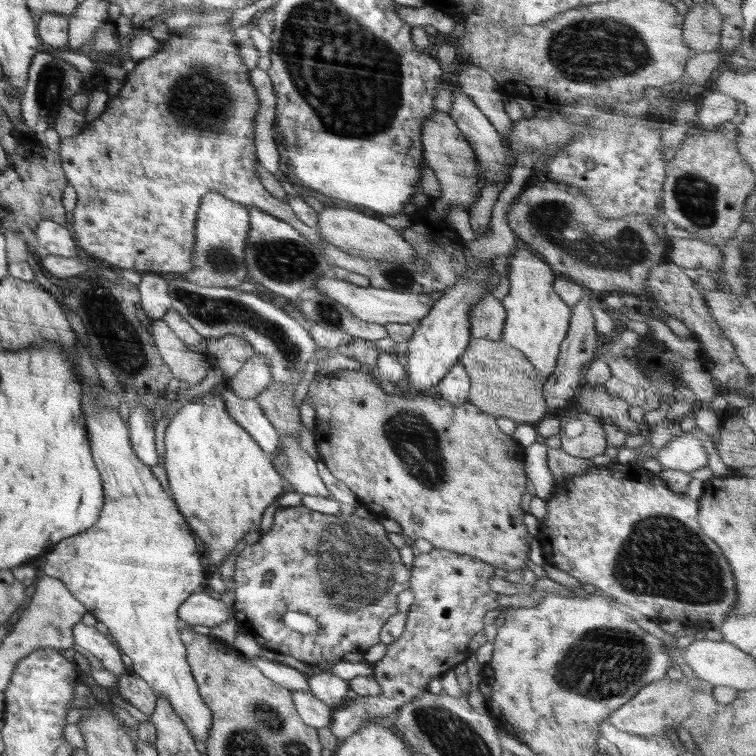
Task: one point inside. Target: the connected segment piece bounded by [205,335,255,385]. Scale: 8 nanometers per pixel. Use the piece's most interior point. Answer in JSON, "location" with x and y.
{"location":[229,353]}

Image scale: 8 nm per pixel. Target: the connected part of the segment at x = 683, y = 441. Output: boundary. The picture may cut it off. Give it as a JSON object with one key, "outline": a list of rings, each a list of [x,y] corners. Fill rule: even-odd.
{"outline":[[[692,433],[672,439],[654,458],[666,469],[689,473],[708,463],[706,450]]]}

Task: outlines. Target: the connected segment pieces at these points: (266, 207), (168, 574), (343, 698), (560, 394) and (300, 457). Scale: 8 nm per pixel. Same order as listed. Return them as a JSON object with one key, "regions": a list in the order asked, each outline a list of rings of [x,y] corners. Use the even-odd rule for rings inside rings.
{"regions":[[[[201,6],[188,11],[195,22],[194,25],[179,30],[171,30],[171,35],[168,38],[162,39],[161,43],[163,45],[156,54],[139,61],[132,69],[132,72],[127,73],[127,77],[122,82],[121,90],[116,96],[108,100],[109,104],[106,104],[106,109],[99,117],[87,123],[86,128],[80,134],[71,136],[70,138],[60,137],[59,155],[61,156],[61,167],[68,184],[74,188],[78,196],[76,207],[73,210],[74,226],[71,228],[74,239],[78,244],[81,254],[94,256],[102,260],[109,267],[115,269],[133,269],[141,274],[144,272],[157,274],[188,272],[191,269],[191,258],[193,257],[197,212],[202,197],[213,190],[238,204],[244,204],[248,208],[255,206],[283,220],[286,224],[293,226],[306,240],[309,240],[316,248],[321,249],[323,252],[321,248],[321,234],[317,227],[313,228],[298,220],[290,205],[286,201],[272,196],[262,186],[260,179],[255,173],[254,167],[257,159],[255,158],[256,147],[254,146],[254,119],[258,110],[258,98],[255,88],[251,85],[250,70],[242,64],[240,49],[238,48],[239,44],[234,41],[234,30],[222,27],[222,24],[202,24],[202,22],[198,21],[200,16],[206,12],[210,12],[210,10]]],[[[81,384],[81,409],[85,418],[85,429],[92,450],[93,461],[102,479],[104,504],[94,526],[58,542],[46,554],[42,572],[66,585],[73,595],[86,607],[97,622],[103,622],[122,653],[133,664],[133,674],[142,677],[158,698],[166,697],[174,712],[185,722],[193,740],[207,741],[211,729],[212,713],[204,704],[190,665],[186,660],[187,650],[178,631],[178,607],[192,593],[206,588],[207,578],[196,550],[196,540],[178,510],[174,499],[164,491],[156,478],[154,468],[146,466],[130,446],[129,426],[124,423],[118,408],[99,407],[98,399],[92,396],[90,387]]],[[[315,671],[309,673],[307,681],[309,691],[334,710],[341,708],[348,700],[346,695],[349,690],[347,681],[333,673]]],[[[586,292],[580,299],[580,303],[572,307],[572,317],[567,336],[564,338],[562,346],[560,346],[560,354],[557,358],[558,366],[554,368],[550,378],[544,380],[543,395],[548,415],[554,415],[559,409],[571,408],[571,398],[582,384],[581,376],[584,368],[594,358],[599,357],[602,337],[596,331],[596,320],[592,316],[593,313],[590,312],[590,302],[592,302],[592,294]]],[[[285,434],[280,437],[280,446],[271,456],[272,466],[276,472],[282,476],[287,483],[287,490],[298,492],[301,495],[329,496],[329,490],[320,478],[318,469],[316,469],[316,460],[312,459],[300,446],[301,438],[294,438],[293,434]]]]}

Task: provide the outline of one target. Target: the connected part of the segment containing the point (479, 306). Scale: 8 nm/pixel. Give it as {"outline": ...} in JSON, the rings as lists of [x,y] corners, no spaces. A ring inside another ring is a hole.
{"outline":[[[488,293],[476,305],[472,305],[470,313],[470,336],[472,339],[487,339],[499,342],[506,321],[506,310],[499,299]]]}

